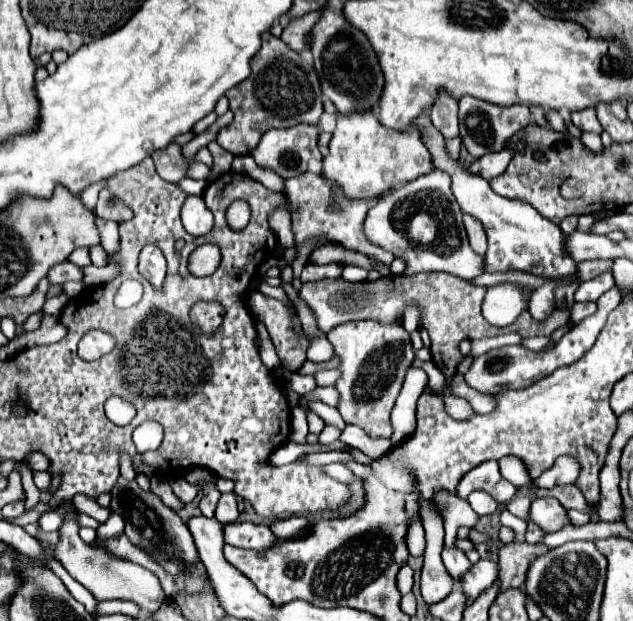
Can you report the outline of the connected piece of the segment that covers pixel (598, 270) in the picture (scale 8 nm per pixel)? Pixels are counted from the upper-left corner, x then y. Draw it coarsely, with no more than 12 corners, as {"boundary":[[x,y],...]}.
{"boundary":[[586,260],[576,264],[580,282],[592,280],[612,268],[612,260]]}

